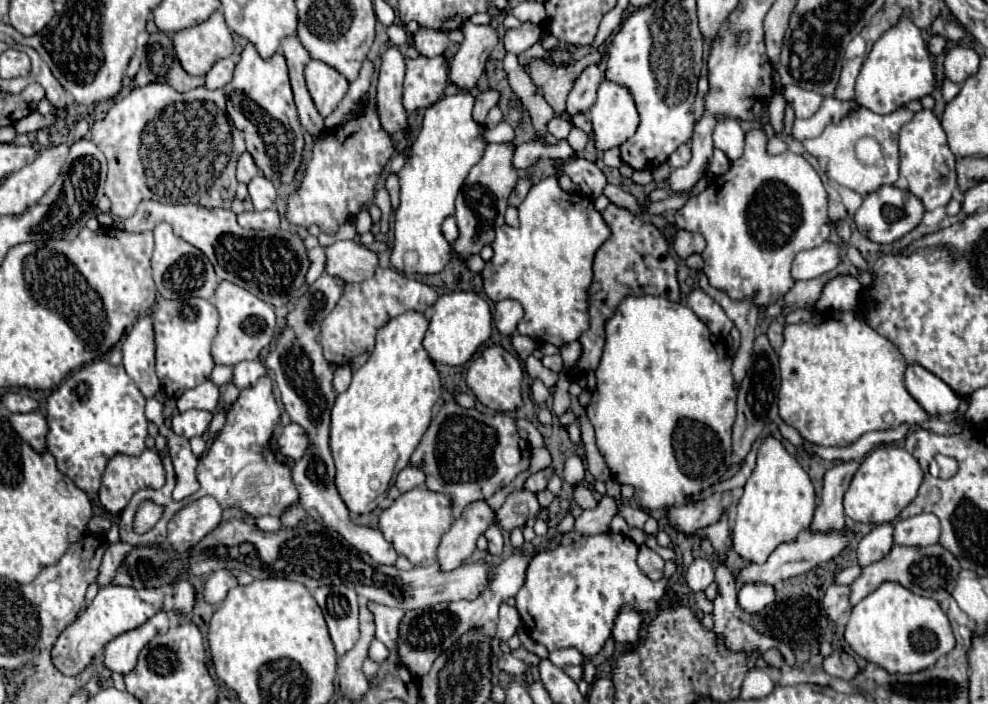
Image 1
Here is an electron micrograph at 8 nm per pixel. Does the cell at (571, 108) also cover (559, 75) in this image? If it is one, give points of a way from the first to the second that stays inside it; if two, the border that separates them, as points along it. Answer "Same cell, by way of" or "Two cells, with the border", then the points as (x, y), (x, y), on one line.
Two cells, with the border (572, 117), (565, 112), (565, 106), (567, 96), (575, 85), (576, 79), (579, 78), (581, 72), (587, 66), (594, 63), (601, 64)

